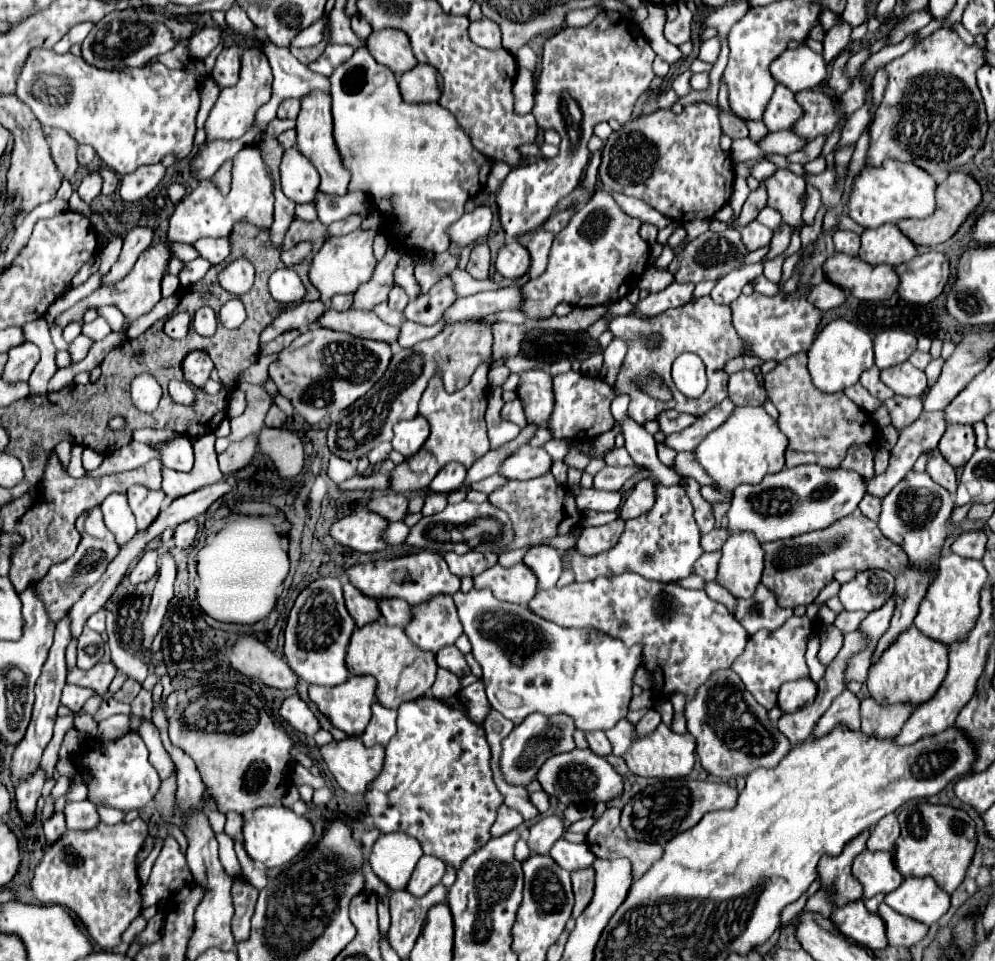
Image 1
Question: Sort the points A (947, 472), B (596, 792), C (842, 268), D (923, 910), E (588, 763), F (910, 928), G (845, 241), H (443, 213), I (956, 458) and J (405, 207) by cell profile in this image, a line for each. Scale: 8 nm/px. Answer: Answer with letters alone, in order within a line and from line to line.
A
B E
C
D
F
G
H J
I

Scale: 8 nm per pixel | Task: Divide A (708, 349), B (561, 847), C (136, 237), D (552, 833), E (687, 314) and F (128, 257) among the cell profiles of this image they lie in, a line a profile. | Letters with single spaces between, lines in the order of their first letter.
A E
B
C F
D

